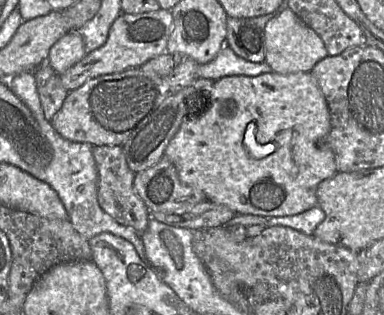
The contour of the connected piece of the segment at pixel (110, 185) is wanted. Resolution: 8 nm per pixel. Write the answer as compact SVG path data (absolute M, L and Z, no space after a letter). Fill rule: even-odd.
M94 146L92 149L98 173L98 202L103 211L116 222L134 229L139 235L145 232L151 219L150 211L133 188L135 174L130 170L121 146Z

